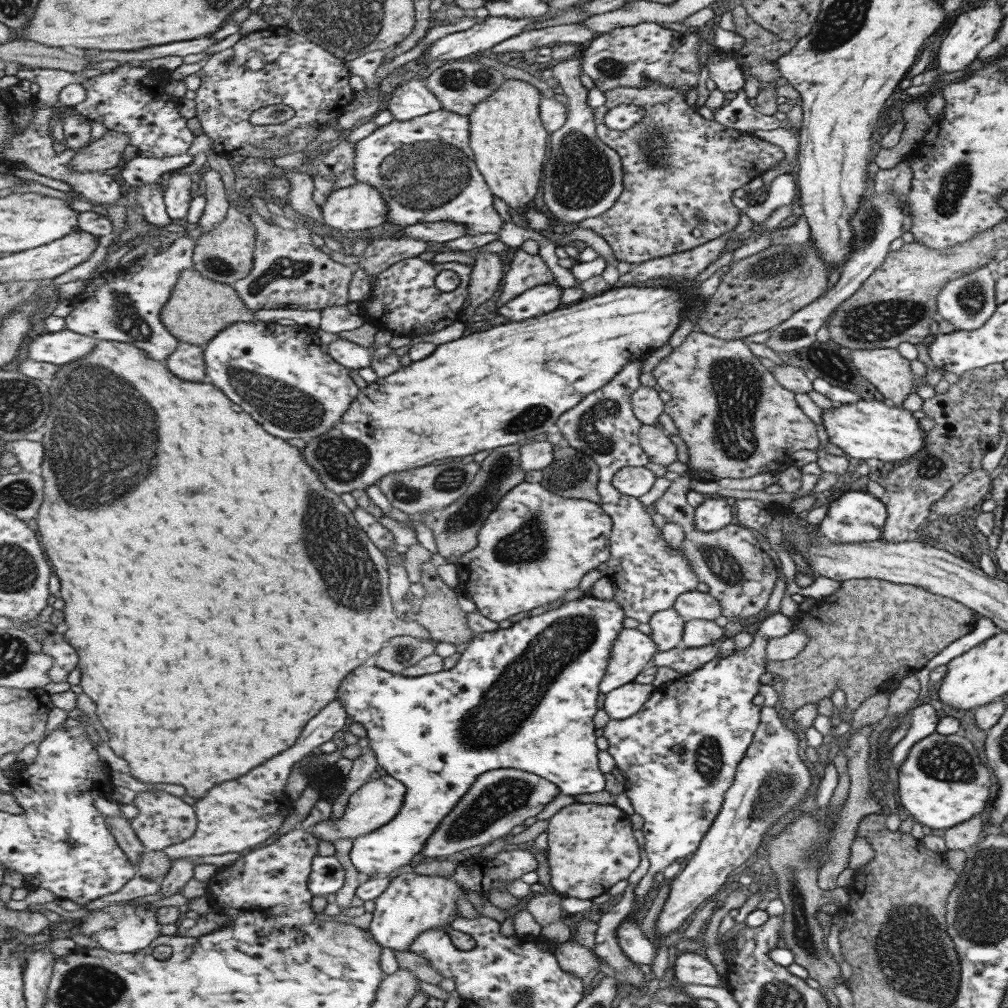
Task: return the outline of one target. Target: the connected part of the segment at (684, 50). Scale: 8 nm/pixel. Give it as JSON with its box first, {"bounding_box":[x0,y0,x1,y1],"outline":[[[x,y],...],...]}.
{"bounding_box":[582,22,699,96],"outline":[[[642,22],[633,26],[622,26],[599,35],[591,41],[583,56],[582,70],[593,80],[601,92],[615,87],[645,87],[649,82],[669,86],[685,96],[686,91],[697,87],[699,60],[695,33],[665,29],[657,22]]]}

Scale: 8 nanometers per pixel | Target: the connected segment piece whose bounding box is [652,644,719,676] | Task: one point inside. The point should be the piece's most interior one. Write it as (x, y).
(684, 661)

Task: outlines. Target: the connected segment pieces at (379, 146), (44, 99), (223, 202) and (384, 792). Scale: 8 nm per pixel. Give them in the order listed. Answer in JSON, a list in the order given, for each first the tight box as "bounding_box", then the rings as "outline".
[{"bounding_box":[356,109,505,235],"outline":[[[444,109],[407,122],[394,120],[378,127],[356,144],[356,179],[359,183],[369,183],[379,189],[387,201],[390,210],[387,222],[391,224],[407,228],[425,222],[453,222],[463,224],[467,228],[466,235],[498,234],[505,222],[493,206],[494,191],[487,184],[482,171],[478,169],[474,148],[471,147],[473,131],[471,119],[466,115]]]},{"bounding_box":[16,68,93,106],"outline":[[[22,68],[18,71],[16,78],[20,83],[24,85],[35,83],[39,85],[39,92],[35,96],[35,99],[38,100],[39,104],[49,104],[49,106],[56,105],[59,102],[59,92],[61,92],[61,88],[65,88],[65,86],[69,84],[79,84],[83,85],[85,82],[89,82],[89,79],[93,77],[85,77],[79,76],[79,72],[77,71],[77,76],[75,72],[67,72],[66,70],[59,69],[44,69],[44,68]]]},{"bounding_box":[198,169,229,234],"outline":[[[207,169],[204,172],[204,181],[207,185],[207,204],[203,217],[198,225],[201,227],[201,234],[211,232],[227,218],[229,202],[225,198],[225,184],[223,176],[217,170]]]},{"bounding_box":[310,774,407,843],"outline":[[[389,774],[373,779],[349,797],[342,816],[338,819],[329,817],[327,820],[313,825],[310,830],[321,841],[334,843],[339,839],[351,839],[354,842],[364,834],[371,834],[371,831],[392,822],[404,805],[407,791],[405,782],[401,782]]]}]

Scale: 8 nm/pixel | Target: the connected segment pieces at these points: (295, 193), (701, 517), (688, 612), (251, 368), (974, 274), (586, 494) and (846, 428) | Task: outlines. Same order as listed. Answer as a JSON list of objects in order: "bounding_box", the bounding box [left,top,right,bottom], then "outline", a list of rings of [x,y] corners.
[{"bounding_box":[283,169,326,226],"outline":[[[283,169],[283,176],[292,182],[292,189],[290,192],[291,206],[298,214],[311,217],[323,225],[326,226],[325,220],[323,220],[323,211],[321,206],[317,205],[317,202],[313,200],[313,177],[309,176],[307,172],[299,169]]]},{"bounding_box":[694,497,733,532],"outline":[[[708,497],[694,508],[694,528],[703,532],[719,530],[727,526],[733,518],[731,506],[727,505],[723,499]]]},{"bounding_box":[671,590,721,621],"outline":[[[696,590],[681,594],[671,608],[676,610],[685,621],[691,619],[713,621],[721,615],[719,602],[715,598],[711,598],[708,593],[697,592]]]},{"bounding_box":[205,322,362,440],"outline":[[[238,322],[222,330],[207,346],[205,357],[209,381],[218,386],[227,396],[257,422],[262,423],[271,434],[291,440],[312,438],[330,433],[350,409],[362,392],[355,384],[351,372],[336,362],[330,353],[323,352],[324,345],[310,327],[295,323],[283,326],[277,322]]]},{"bounding_box":[936,265,996,331],"outline":[[[992,265],[980,266],[977,270],[972,270],[969,274],[964,274],[961,278],[950,280],[945,286],[940,288],[936,296],[936,312],[943,320],[951,322],[955,326],[955,331],[975,330],[993,314],[996,309],[994,299]]]},{"bounding_box":[539,445,602,503],"outline":[[[554,445],[553,462],[542,470],[539,487],[565,498],[602,503],[598,491],[600,466],[594,458],[572,446]]]},{"bounding_box":[821,401,924,462],"outline":[[[858,401],[837,404],[833,408],[821,411],[821,424],[827,434],[828,441],[841,448],[844,454],[857,458],[861,462],[877,459],[879,462],[897,462],[914,457],[915,453],[923,451],[924,434],[919,429],[911,412],[899,408],[892,403],[877,401]]]}]

